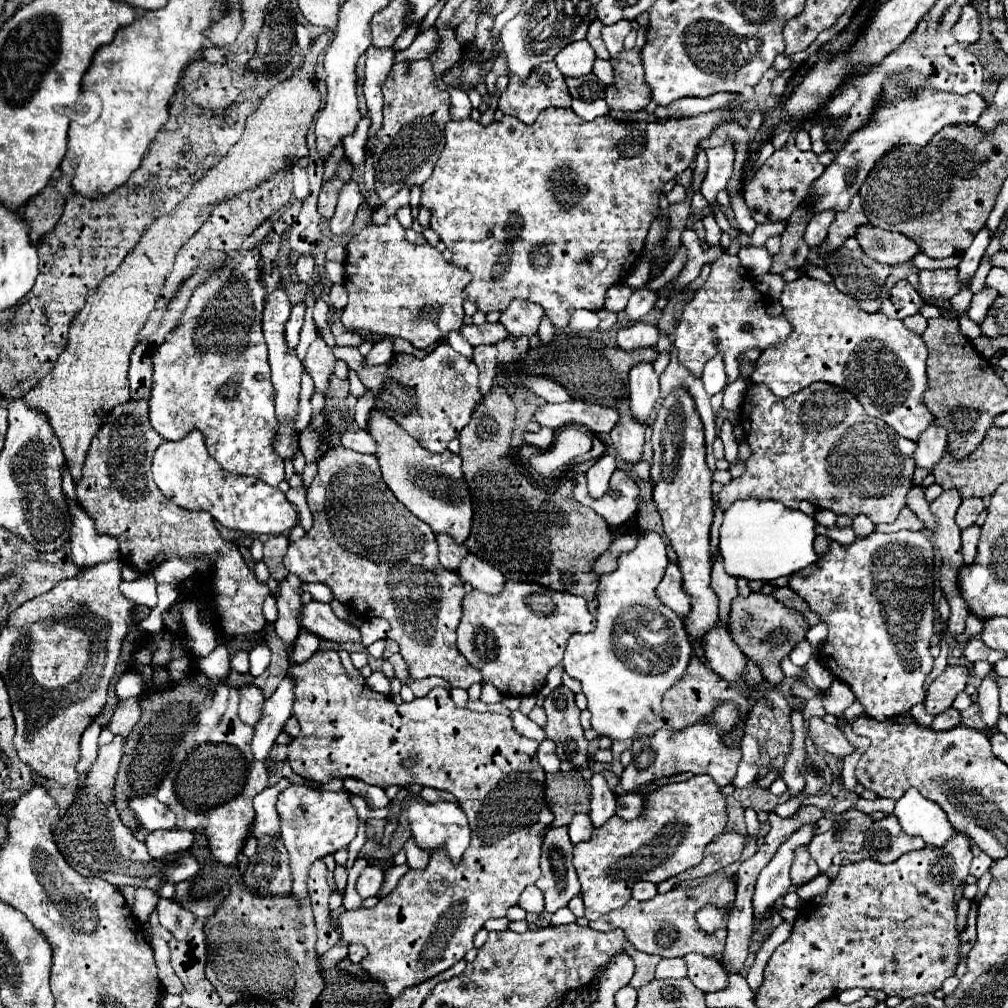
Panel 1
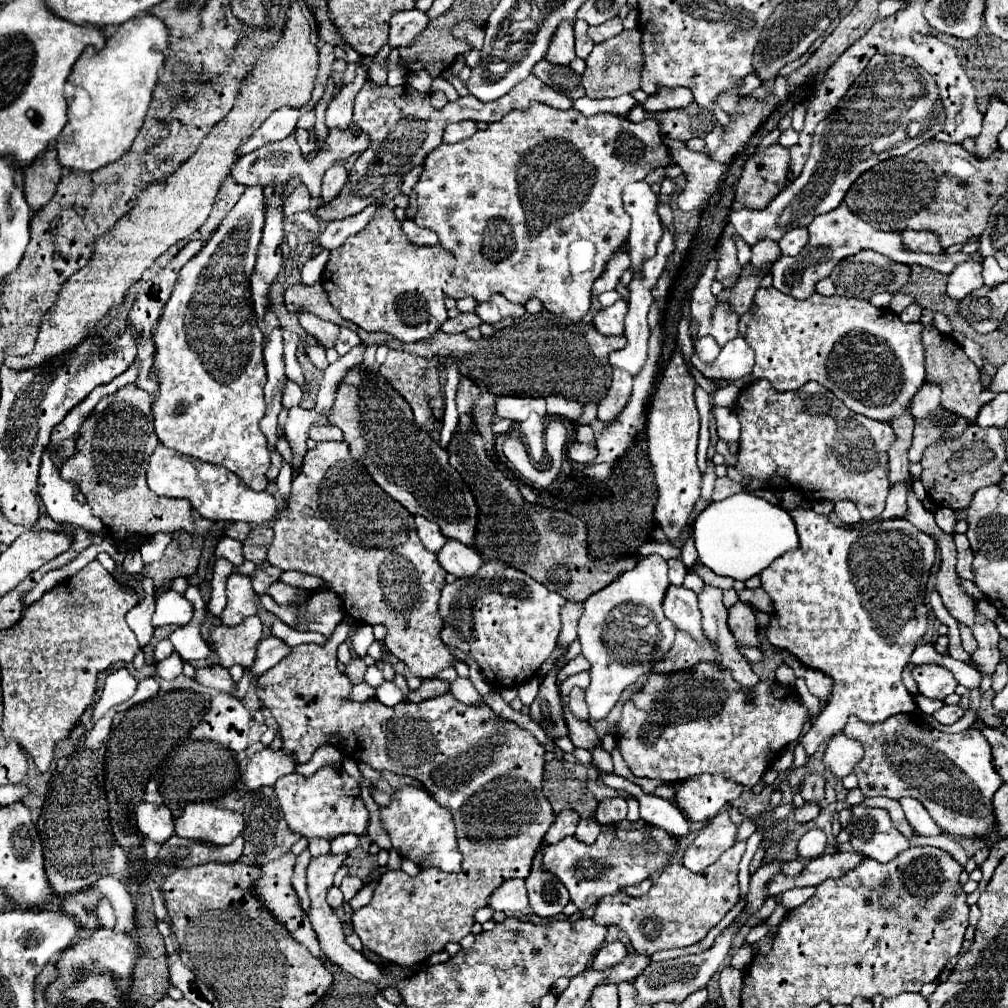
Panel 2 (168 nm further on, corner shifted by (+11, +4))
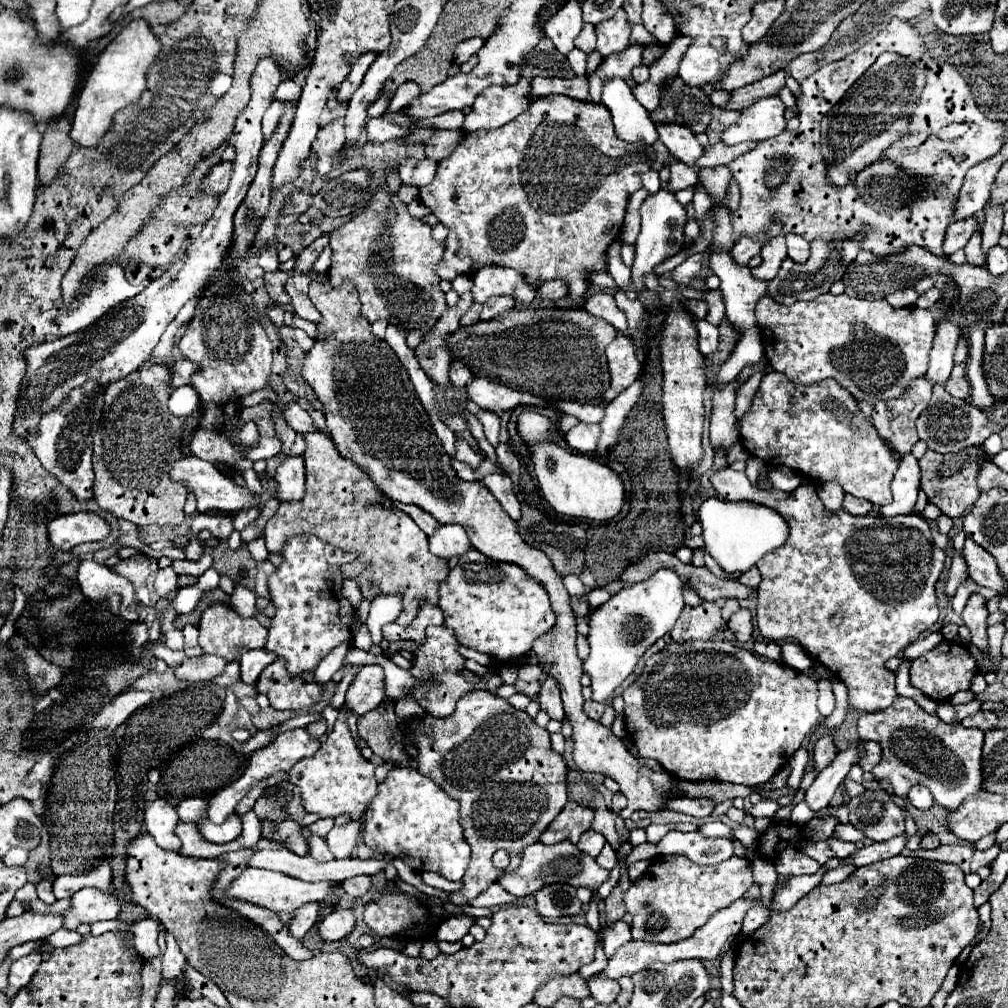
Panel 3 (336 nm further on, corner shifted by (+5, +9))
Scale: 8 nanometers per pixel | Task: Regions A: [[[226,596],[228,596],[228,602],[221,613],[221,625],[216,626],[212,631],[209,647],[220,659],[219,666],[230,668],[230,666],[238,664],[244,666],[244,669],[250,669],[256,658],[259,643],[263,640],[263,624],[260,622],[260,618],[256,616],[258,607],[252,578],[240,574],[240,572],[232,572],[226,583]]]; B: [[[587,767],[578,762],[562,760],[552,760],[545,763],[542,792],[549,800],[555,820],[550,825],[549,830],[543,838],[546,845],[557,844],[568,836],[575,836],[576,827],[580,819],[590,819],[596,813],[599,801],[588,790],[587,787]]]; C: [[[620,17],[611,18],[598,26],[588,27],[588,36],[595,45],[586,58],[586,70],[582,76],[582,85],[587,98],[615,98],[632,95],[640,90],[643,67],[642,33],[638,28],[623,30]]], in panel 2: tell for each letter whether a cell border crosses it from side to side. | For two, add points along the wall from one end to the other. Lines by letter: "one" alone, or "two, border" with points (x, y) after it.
A: two, border (255, 615), (249, 615), (235, 625), (221, 625)
B: two, border (555, 815), (562, 809), (569, 808), (573, 809), (581, 818)
C: two, border (623, 30), (612, 37), (595, 43)

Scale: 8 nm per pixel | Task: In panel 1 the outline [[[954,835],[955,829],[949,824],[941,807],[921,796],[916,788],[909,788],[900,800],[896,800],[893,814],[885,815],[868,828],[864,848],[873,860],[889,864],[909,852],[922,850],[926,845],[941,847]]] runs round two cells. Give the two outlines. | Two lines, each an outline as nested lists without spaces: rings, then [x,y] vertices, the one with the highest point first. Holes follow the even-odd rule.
[[[909,788],[900,800],[896,800],[893,815],[899,819],[899,825],[901,825],[905,835],[920,837],[925,845],[941,847],[955,835],[955,829],[949,824],[949,820],[947,820],[941,807],[921,796],[916,788]]]
[[[893,814],[874,822],[865,832],[864,848],[878,863],[893,863],[909,852],[922,850],[924,846],[925,842],[920,837],[905,835],[899,819]]]

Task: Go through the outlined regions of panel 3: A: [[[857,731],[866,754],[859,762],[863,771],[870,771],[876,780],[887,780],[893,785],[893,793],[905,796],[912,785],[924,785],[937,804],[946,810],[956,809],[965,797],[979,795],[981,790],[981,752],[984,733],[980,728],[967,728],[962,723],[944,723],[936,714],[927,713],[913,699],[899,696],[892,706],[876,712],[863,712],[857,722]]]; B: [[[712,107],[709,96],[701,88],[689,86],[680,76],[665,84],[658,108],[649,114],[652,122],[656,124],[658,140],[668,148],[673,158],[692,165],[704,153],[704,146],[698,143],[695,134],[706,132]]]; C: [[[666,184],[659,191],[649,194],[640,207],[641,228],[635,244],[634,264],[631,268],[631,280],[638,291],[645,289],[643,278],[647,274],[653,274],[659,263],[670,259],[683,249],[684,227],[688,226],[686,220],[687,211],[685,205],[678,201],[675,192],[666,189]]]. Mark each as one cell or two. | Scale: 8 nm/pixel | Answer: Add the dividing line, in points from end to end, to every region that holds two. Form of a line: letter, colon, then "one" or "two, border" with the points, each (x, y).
A: two, border (863, 741), (865, 739), (875, 740), (881, 746), (882, 756), (871, 769), (872, 771)
B: two, border (656, 124), (659, 122), (678, 122), (688, 126), (695, 133)
C: one

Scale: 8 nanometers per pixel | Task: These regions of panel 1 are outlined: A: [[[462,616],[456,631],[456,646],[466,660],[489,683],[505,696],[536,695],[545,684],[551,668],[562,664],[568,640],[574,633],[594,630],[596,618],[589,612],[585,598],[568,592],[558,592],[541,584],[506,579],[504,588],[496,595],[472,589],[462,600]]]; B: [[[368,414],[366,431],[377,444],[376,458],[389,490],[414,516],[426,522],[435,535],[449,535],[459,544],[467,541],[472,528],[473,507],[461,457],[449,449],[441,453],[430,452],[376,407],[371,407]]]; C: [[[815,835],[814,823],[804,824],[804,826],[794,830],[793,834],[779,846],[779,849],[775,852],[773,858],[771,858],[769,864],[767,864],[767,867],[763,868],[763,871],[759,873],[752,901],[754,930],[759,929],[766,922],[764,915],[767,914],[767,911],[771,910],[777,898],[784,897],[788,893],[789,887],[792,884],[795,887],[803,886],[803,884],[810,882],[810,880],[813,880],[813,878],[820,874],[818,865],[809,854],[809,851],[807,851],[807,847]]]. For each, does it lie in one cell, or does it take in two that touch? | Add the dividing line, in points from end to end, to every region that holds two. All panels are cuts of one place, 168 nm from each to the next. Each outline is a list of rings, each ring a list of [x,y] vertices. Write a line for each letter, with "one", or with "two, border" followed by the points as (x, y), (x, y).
A: one
B: one
C: two, border (806, 847), (801, 845), (794, 852), (793, 861), (789, 869), (790, 881), (792, 883)

